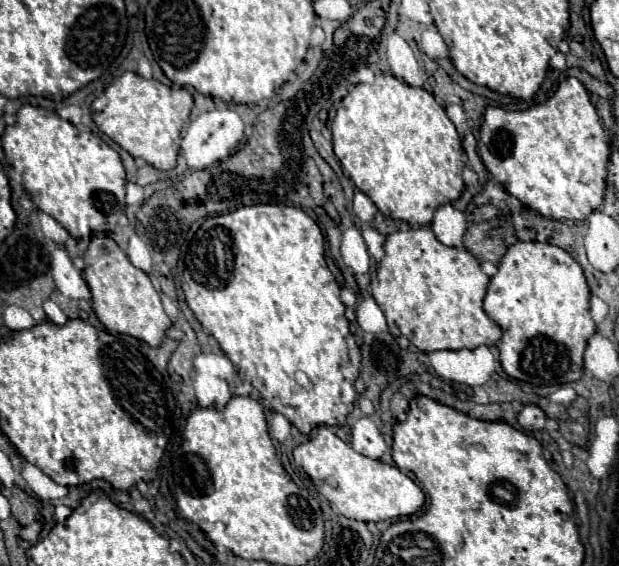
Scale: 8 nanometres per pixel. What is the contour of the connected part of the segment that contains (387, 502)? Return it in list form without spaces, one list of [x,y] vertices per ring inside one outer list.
[[[320,426],[306,444],[294,448],[294,462],[312,478],[316,490],[328,498],[332,508],[346,518],[380,522],[410,516],[424,504],[424,492],[412,478],[402,474],[396,466],[358,454],[326,426]]]

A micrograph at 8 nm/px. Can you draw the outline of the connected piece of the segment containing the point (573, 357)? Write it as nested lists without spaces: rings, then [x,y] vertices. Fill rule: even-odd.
[[[546,242],[512,244],[498,264],[496,276],[490,278],[488,292],[484,296],[484,312],[502,328],[498,348],[502,368],[508,376],[532,386],[568,384],[582,376],[582,354],[588,338],[596,330],[596,324],[590,316],[590,288],[580,264],[560,246]]]

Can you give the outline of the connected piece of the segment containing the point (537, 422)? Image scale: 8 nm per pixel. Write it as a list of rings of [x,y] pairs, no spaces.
[[[526,404],[520,414],[518,414],[518,422],[522,424],[524,430],[534,432],[534,430],[542,430],[544,422],[546,422],[546,414],[542,408],[534,406],[534,404]]]

